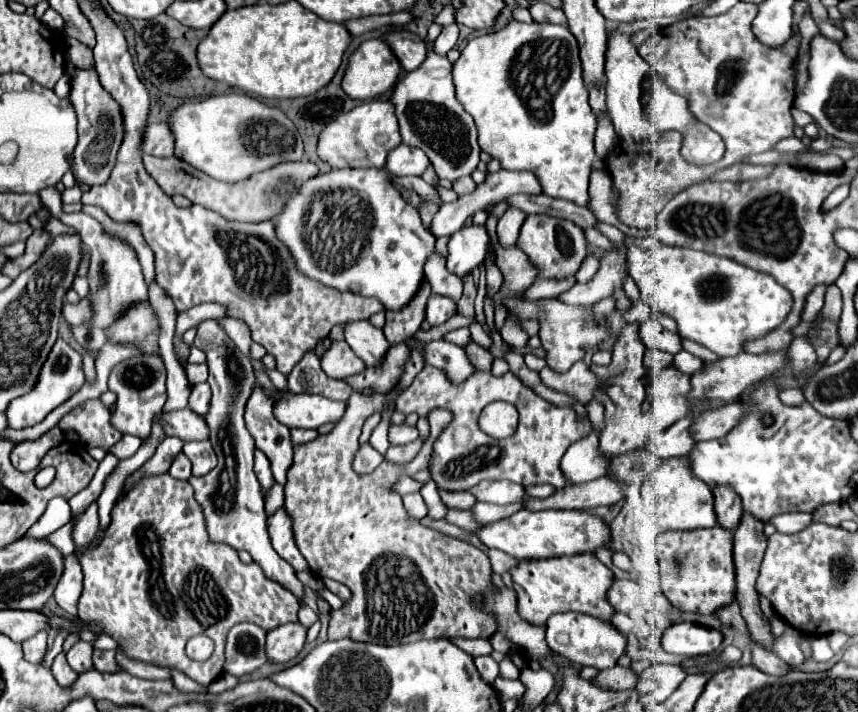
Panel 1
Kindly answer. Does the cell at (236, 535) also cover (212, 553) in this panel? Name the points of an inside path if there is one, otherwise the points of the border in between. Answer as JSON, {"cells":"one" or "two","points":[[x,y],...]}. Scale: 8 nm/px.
{"cells":"two","points":[[190,481],[194,490],[195,500],[203,509],[209,538],[216,543],[228,544],[238,551]]}

